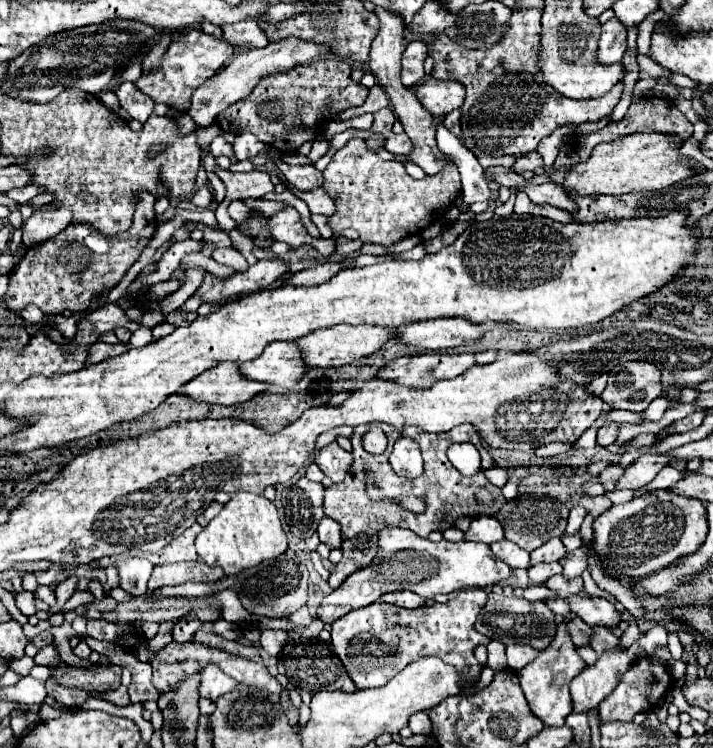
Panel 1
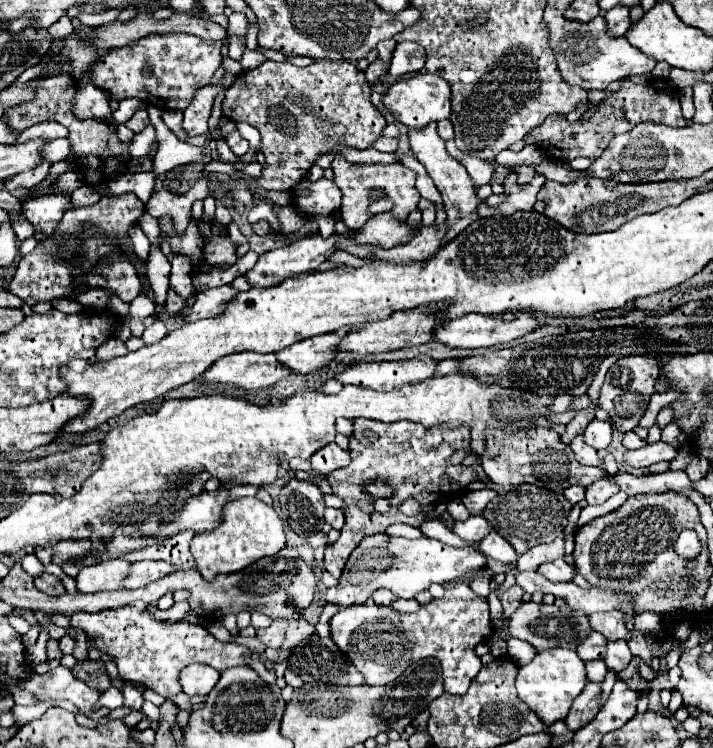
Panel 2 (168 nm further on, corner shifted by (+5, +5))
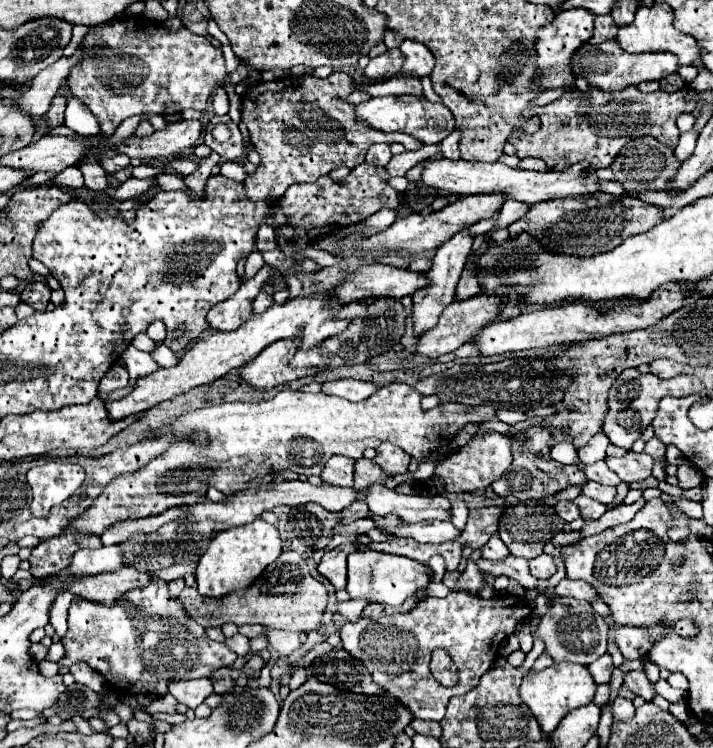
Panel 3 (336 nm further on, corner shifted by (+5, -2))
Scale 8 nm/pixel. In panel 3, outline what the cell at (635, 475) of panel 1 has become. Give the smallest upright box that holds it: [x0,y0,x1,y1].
[575,495,607,519]

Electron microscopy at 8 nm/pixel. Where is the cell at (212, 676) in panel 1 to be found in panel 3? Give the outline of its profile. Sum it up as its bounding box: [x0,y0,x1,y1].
[169,679,213,709]

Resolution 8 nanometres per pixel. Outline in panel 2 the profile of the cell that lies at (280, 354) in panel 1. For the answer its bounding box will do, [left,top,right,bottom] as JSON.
[277,328,349,374]

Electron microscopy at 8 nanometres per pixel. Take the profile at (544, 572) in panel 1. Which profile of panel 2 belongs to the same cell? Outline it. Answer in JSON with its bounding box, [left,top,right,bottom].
[537,558,575,582]

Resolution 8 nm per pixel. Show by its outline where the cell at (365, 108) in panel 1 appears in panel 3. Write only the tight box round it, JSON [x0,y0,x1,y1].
[365,49,403,79]

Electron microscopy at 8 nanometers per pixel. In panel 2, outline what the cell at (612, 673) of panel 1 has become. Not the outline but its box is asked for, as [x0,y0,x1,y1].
[565,680,601,732]

